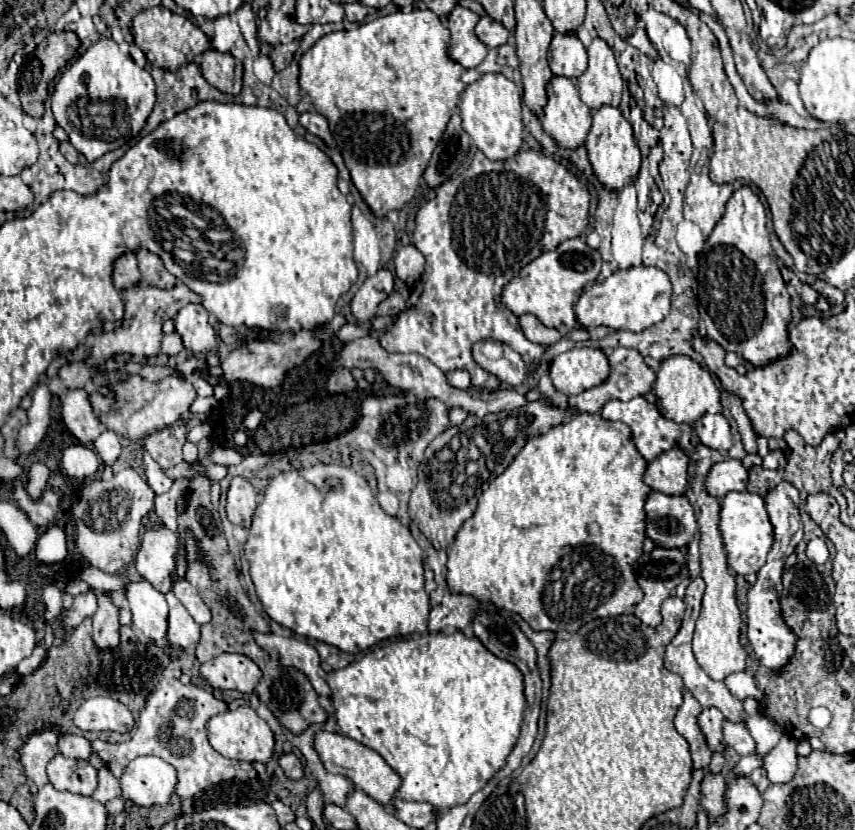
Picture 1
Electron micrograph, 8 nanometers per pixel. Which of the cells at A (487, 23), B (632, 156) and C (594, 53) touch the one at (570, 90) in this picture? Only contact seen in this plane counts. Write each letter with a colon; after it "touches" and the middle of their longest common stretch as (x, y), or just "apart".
A: apart
B: touches (589, 128)
C: touches (579, 96)

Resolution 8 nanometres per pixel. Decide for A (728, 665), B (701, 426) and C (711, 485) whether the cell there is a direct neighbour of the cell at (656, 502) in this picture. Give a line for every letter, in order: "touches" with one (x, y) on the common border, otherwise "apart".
A: touches (694, 512)
B: apart
C: apart

